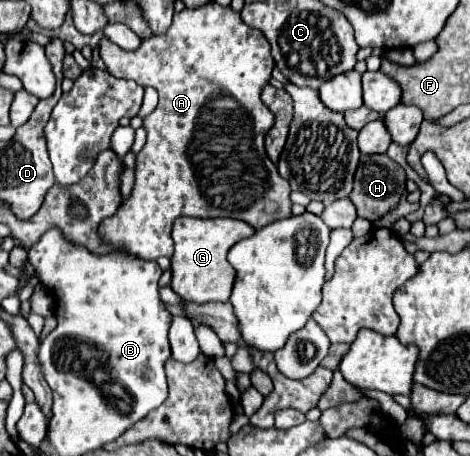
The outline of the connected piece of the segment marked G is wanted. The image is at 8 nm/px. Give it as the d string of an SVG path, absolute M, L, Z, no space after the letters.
M175 219L171 233L175 241L175 253L171 257L171 289L179 297L195 303L229 301L235 273L231 273L231 265L227 265L227 253L235 243L251 237L253 233L255 229L239 219Z

